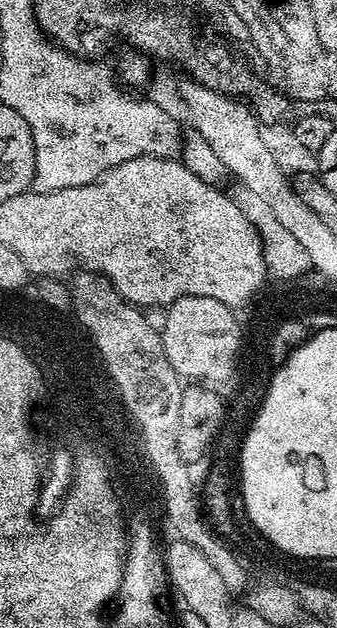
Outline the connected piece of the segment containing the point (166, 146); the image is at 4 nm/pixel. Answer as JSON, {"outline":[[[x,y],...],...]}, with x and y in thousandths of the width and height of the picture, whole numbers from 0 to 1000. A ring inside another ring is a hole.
{"outline":[[[166,68],[139,75],[134,91],[122,75],[122,119],[169,119],[169,126],[157,126],[163,139],[122,142],[122,164],[110,161],[110,174],[98,174],[104,189],[80,189],[80,202],[92,202],[104,228],[104,279],[95,291],[101,303],[142,304],[264,295],[323,268],[407,248],[540,248],[543,213],[537,215],[534,196],[484,169],[463,167],[454,161],[427,161],[392,146],[377,154],[359,154],[359,148],[335,142],[323,116],[312,116],[312,110],[288,110],[297,100],[297,96],[255,96],[199,84]]]}

